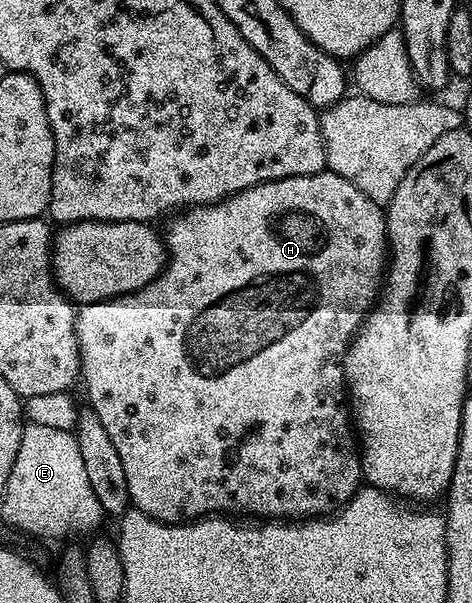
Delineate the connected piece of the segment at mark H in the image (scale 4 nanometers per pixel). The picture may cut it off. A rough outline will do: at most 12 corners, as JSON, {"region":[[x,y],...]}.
{"region":[[324,170],[170,217],[78,309],[132,505],[361,487],[384,209]]}

